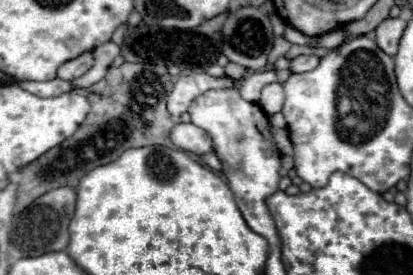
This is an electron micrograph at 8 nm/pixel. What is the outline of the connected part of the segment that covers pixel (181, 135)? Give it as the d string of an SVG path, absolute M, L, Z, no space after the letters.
M176 124L172 128L170 138L178 148L182 148L186 152L192 152L192 154L198 154L198 156L214 152L212 138L194 124Z

